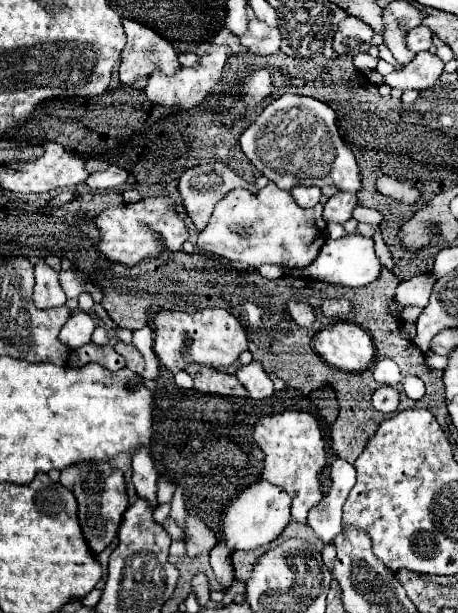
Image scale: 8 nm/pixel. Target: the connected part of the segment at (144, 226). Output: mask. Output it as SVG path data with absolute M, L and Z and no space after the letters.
M148 197L122 209L106 209L94 223L102 229L98 251L104 251L112 261L124 265L134 265L146 257L154 257L162 249L182 251L182 243L188 239L186 223L174 211L174 203L168 197Z

